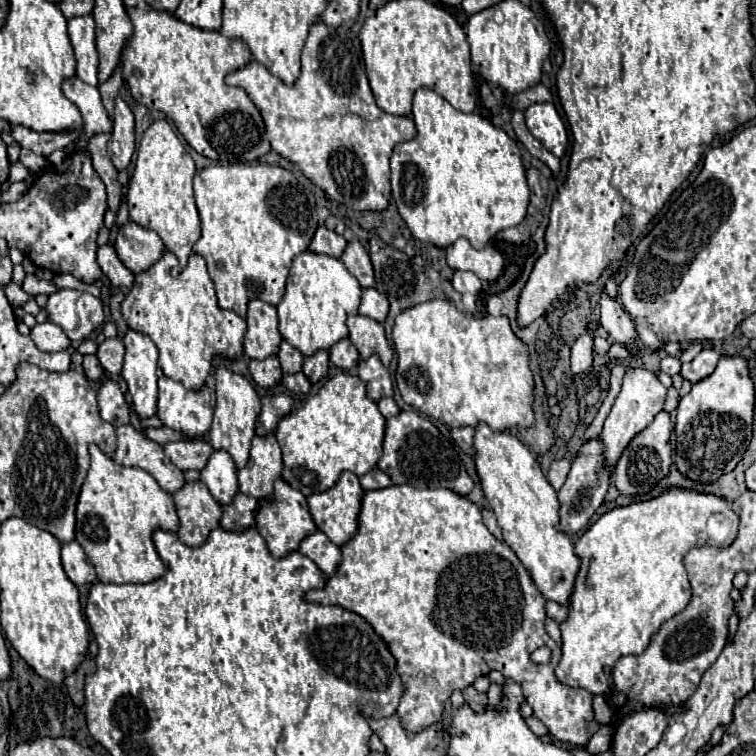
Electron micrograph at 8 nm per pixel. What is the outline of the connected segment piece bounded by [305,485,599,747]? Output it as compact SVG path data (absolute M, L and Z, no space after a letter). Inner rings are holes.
M391 485L391 487L385 487L385 489L377 489L377 491L365 491L365 495L361 499L361 513L359 513L357 533L341 547L341 563L337 565L337 571L327 579L327 585L323 589L309 591L305 595L305 601L313 601L313 603L321 603L321 605L339 605L343 609L349 609L349 611L361 615L377 631L377 635L381 635L381 639L385 639L391 655L395 657L397 673L399 673L401 685L403 685L403 695L401 695L401 701L399 701L399 707L397 707L397 715L401 717L401 725L409 731L423 731L429 725L433 725L435 721L439 721L441 713L443 713L443 705L445 705L445 701L449 701L451 693L455 689L465 689L479 675L487 675L489 671L501 671L507 679L513 679L523 687L525 701L533 707L533 717L543 721L543 725L549 729L549 735L553 739L575 745L575 747L585 747L587 741L591 739L591 735L599 729L599 725L593 721L591 693L587 693L585 689L573 689L569 685L557 683L557 679L553 675L557 663L561 659L561 647L543 629L545 599L543 599L541 591L537 589L533 579L527 577L527 569L517 559L513 549L503 545L501 541L497 541L487 531L487 527L481 521L481 509L475 503L471 503L467 497L461 497L461 495L457 495L449 489L413 489L409 485ZM539 647L549 647L551 649L551 661L545 663L545 665L531 663L531 659L529 659L529 655Z

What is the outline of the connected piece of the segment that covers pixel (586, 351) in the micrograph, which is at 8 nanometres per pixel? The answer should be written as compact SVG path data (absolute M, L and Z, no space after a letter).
M590 325L571 348L571 372L573 376L587 373L593 364L594 338L596 327Z

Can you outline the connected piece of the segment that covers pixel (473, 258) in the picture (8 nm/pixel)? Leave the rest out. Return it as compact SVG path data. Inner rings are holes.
M457 239L445 249L445 259L451 269L473 271L481 281L495 281L503 271L503 255L487 245L485 249L475 249L467 239Z

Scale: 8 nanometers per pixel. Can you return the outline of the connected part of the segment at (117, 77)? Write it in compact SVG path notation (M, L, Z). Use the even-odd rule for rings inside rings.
M117 67L115 73L111 75L111 79L99 87L99 93L101 93L101 99L103 99L103 107L105 107L107 115L109 115L109 119L113 119L113 105L115 105L115 97L119 95L121 83L123 83L121 67Z

